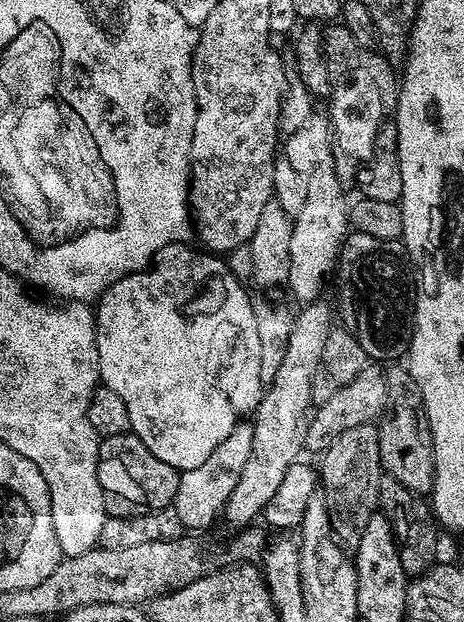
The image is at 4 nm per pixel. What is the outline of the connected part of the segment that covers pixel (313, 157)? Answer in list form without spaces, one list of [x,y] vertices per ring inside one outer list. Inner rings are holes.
[[[313,115],[302,127],[298,127],[293,133],[287,134],[286,140],[282,145],[282,156],[290,159],[294,168],[303,172],[306,179],[306,204],[302,211],[293,220],[293,239],[290,241],[290,269],[287,288],[292,288],[294,296],[300,300],[300,303],[312,303],[317,300],[316,297],[324,289],[324,276],[331,274],[338,264],[340,247],[344,243],[344,238],[350,232],[348,224],[349,202],[344,202],[346,190],[340,185],[339,179],[335,175],[335,157],[332,126],[329,124],[329,118],[322,115]]]

